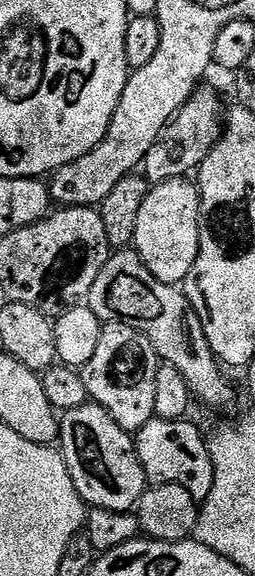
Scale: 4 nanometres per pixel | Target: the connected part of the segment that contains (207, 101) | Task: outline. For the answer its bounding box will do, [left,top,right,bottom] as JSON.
[143,87,223,185]

